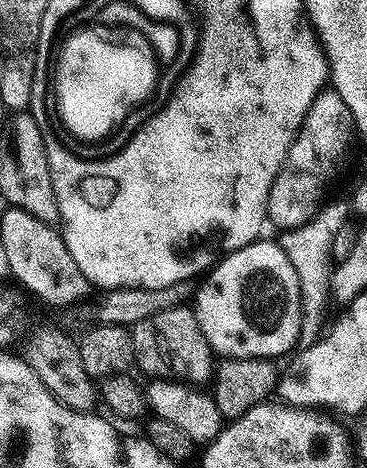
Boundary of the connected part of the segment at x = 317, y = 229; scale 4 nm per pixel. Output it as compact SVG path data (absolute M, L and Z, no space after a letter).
M348 198L335 203L328 202L318 210L307 224L284 230L279 237L281 250L291 261L300 279L301 323L296 346L302 350L320 340L325 327L325 309L330 298L330 277L333 268L332 243L339 226L350 216L351 203Z

